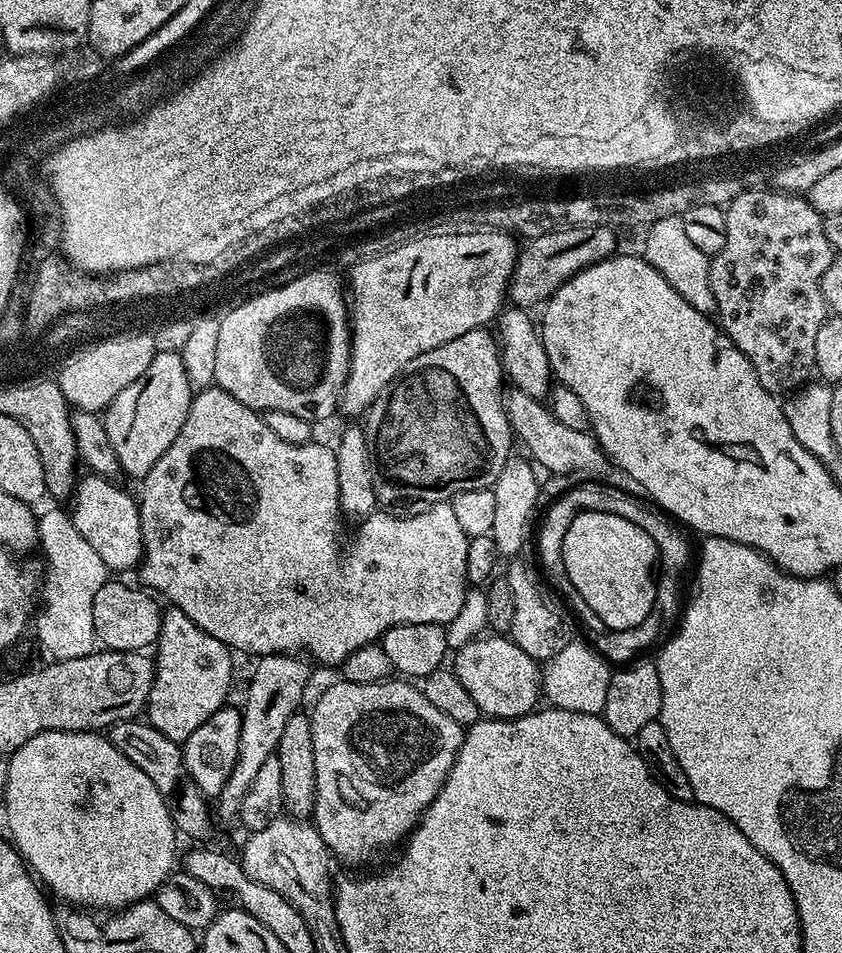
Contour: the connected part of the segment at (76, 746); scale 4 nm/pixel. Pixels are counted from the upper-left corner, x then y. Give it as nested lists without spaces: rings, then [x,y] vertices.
[[[50,730],[49,732],[43,732],[42,734],[34,734],[34,738],[30,738],[22,746],[18,746],[18,750],[14,750],[7,757],[8,761],[8,773],[6,774],[6,794],[2,797],[2,804],[4,804],[4,812],[8,815],[8,832],[11,843],[16,845],[16,849],[20,852],[20,857],[23,858],[25,864],[29,869],[38,877],[39,883],[43,885],[45,889],[53,897],[57,896],[57,901],[67,902],[73,906],[83,906],[88,910],[119,910],[121,908],[127,908],[129,904],[137,904],[139,900],[147,900],[155,893],[156,889],[160,887],[160,884],[174,871],[175,862],[178,860],[178,852],[176,856],[176,839],[178,839],[178,833],[176,831],[175,824],[172,823],[170,814],[168,813],[168,807],[166,802],[162,798],[162,794],[158,794],[158,786],[154,786],[154,782],[150,782],[150,778],[146,778],[146,774],[142,774],[142,770],[138,766],[134,766],[134,762],[130,762],[130,758],[126,758],[126,754],[119,752],[117,748],[108,741],[107,735],[101,734],[99,731],[94,732],[63,732],[62,730]]]

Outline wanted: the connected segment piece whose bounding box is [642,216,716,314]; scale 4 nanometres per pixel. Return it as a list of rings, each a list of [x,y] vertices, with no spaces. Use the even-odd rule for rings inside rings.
[[[679,216],[662,218],[658,222],[647,225],[648,237],[644,240],[642,255],[694,310],[705,314],[712,314],[716,311],[714,302],[714,290],[710,290],[710,258],[698,246],[694,246],[694,241],[686,234],[686,226]]]

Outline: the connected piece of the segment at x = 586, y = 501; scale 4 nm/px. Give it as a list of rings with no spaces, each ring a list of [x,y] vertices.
[[[600,478],[585,479],[588,480],[585,484],[576,484],[569,492],[562,493],[549,506],[548,513],[545,514],[544,521],[540,524],[540,533],[536,536],[536,548],[540,551],[538,564],[548,583],[557,593],[564,594],[564,591],[567,593],[572,586],[560,557],[562,538],[566,538],[566,530],[570,526],[570,522],[574,522],[574,518],[578,518],[578,514],[599,512],[601,508],[608,508],[608,506],[613,509],[612,514],[618,514],[627,520],[634,518],[634,523],[642,530],[646,530],[646,534],[650,534],[650,538],[656,543],[656,551],[661,561],[670,559],[673,552],[675,567],[681,570],[689,567],[690,561],[687,560],[686,554],[694,554],[694,552],[684,552],[684,547],[690,542],[682,542],[682,537],[686,535],[686,532],[675,519],[666,522],[666,514],[663,511],[657,510],[655,514],[650,514],[650,506],[646,510],[642,510],[642,506],[636,506],[636,501],[634,501],[634,506],[630,502],[624,502],[622,500],[622,493],[625,491],[623,487],[603,484],[602,481],[596,479]]]

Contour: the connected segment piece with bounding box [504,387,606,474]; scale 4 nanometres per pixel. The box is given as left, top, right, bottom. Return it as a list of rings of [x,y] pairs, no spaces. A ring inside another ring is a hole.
[[[509,387],[504,393],[504,409],[506,410],[506,418],[512,427],[512,435],[517,441],[524,443],[524,448],[529,452],[527,455],[533,461],[542,466],[546,466],[552,474],[558,472],[588,472],[584,474],[596,474],[603,464],[606,464],[604,449],[597,442],[591,431],[583,432],[582,430],[574,430],[571,426],[562,426],[562,422],[558,422],[558,418],[554,418],[551,407],[547,403],[530,398],[530,394],[522,394],[522,390]]]

